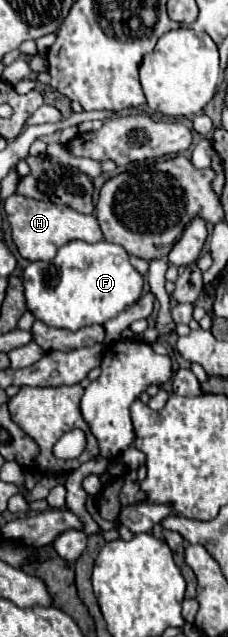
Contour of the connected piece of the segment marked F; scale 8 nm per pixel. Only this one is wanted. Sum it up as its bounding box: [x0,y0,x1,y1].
[23,241,143,331]

